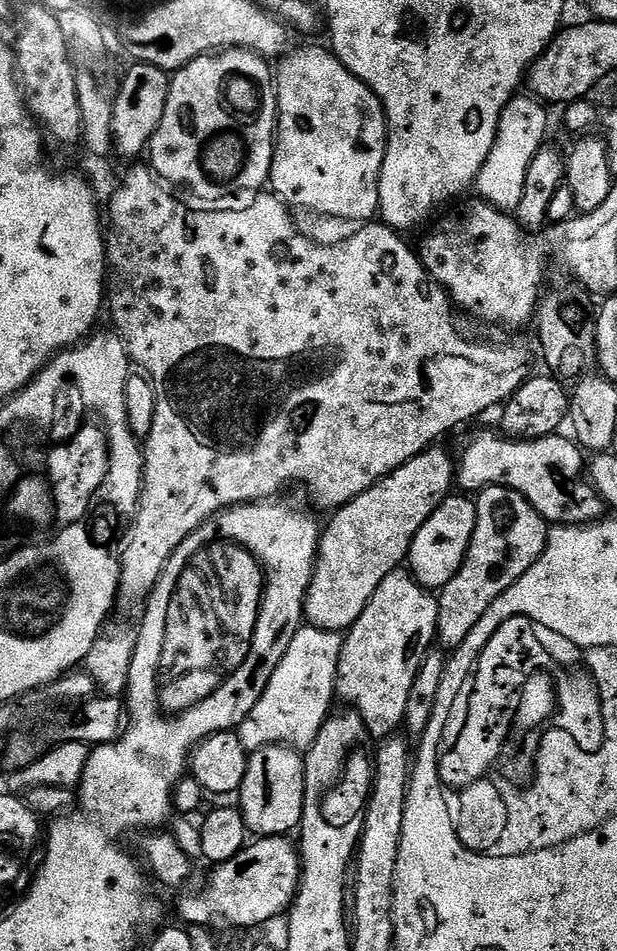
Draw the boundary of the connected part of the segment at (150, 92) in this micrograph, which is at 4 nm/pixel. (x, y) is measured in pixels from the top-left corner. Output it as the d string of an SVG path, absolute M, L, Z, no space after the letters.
M136 62L131 66L133 68L125 74L124 81L120 84L120 93L116 100L111 101L112 138L116 156L136 156L143 148L145 151L151 145L152 135L162 122L162 114L168 101L169 73L157 64Z

